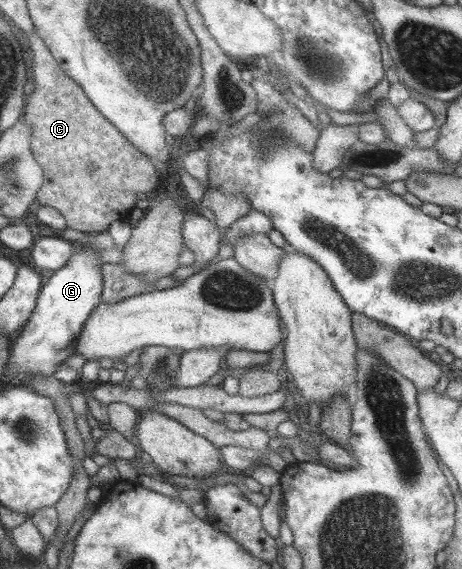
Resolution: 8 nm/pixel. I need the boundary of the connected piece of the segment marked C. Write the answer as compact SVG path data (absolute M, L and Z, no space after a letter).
M37 33L28 36L30 48L34 51L32 77L36 91L27 96L24 118L33 129L31 147L36 161L43 167L45 179L37 199L41 205L59 209L66 218L67 227L86 233L106 232L112 221L126 217L136 207L138 193L146 194L154 190L158 183L158 164L130 143L113 123L96 111L82 87L60 69L58 61L50 55L47 45Z

